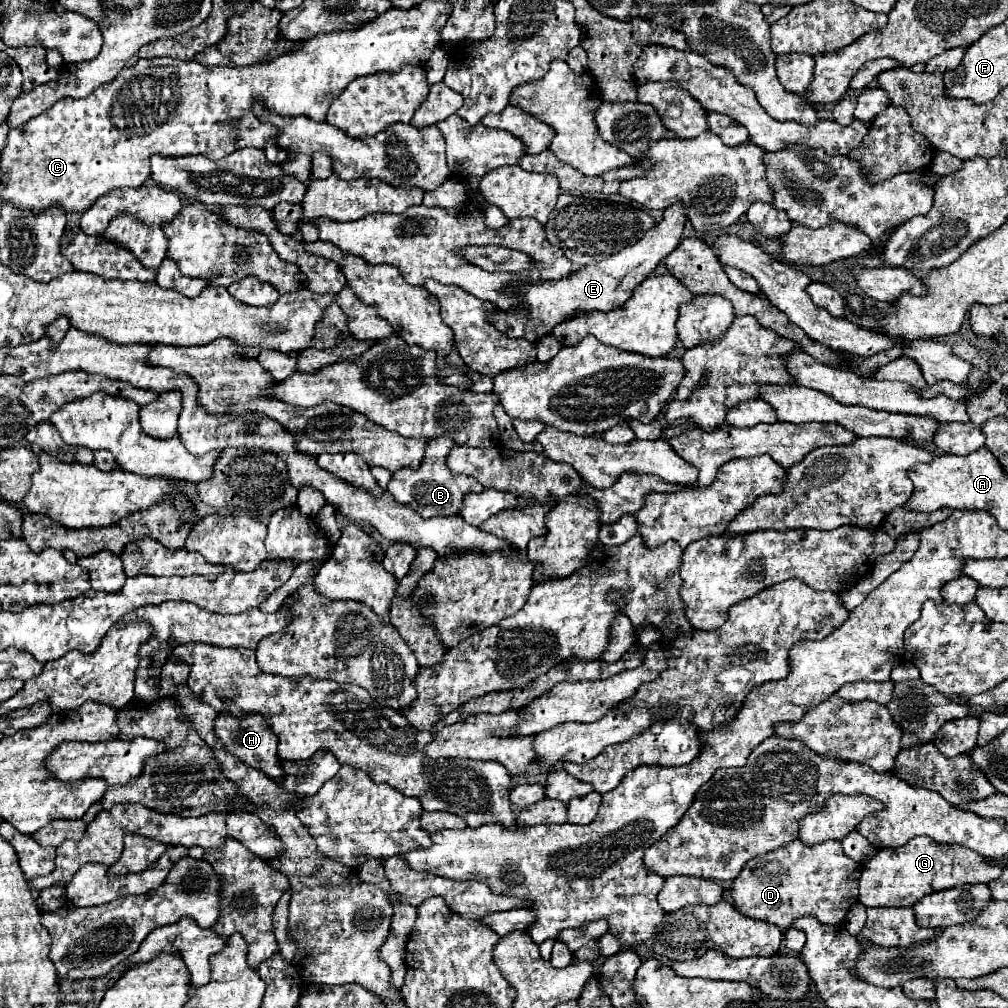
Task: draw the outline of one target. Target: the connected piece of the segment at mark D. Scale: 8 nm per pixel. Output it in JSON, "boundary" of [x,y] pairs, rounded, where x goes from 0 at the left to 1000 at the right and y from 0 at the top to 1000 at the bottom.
{"boundary":[[[787,833],[767,845],[745,851],[727,873],[723,885],[727,899],[737,909],[769,917],[775,923],[797,909],[807,909],[814,917],[830,919],[838,915],[844,899],[852,895],[850,871],[852,859],[844,851],[838,851],[834,835],[799,839],[795,833]]]}

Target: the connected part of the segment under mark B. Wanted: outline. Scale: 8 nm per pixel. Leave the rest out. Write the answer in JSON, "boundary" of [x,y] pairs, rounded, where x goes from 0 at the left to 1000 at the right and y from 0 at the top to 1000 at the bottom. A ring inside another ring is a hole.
{"boundary":[[[441,433],[428,435],[416,466],[398,464],[390,470],[390,474],[384,482],[384,486],[390,490],[390,494],[394,498],[406,498],[410,502],[410,506],[420,508],[420,512],[449,512],[449,510],[455,510],[455,506],[459,504],[461,492],[467,490],[467,488],[477,488],[479,482],[471,474],[451,472],[451,470],[445,468],[443,460],[441,460],[441,452],[449,444],[449,440],[451,438],[447,435],[441,435]]]}

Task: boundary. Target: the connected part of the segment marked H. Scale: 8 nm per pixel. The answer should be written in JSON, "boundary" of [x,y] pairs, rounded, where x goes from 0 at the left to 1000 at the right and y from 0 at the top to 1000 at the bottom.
{"boundary":[[[215,708],[215,712],[213,712],[213,730],[239,756],[263,766],[271,774],[277,774],[281,770],[281,764],[277,762],[277,754],[275,754],[277,732],[271,728],[271,724],[267,722],[265,712],[261,712],[261,708],[243,708],[243,712],[233,712],[229,708]]]}

